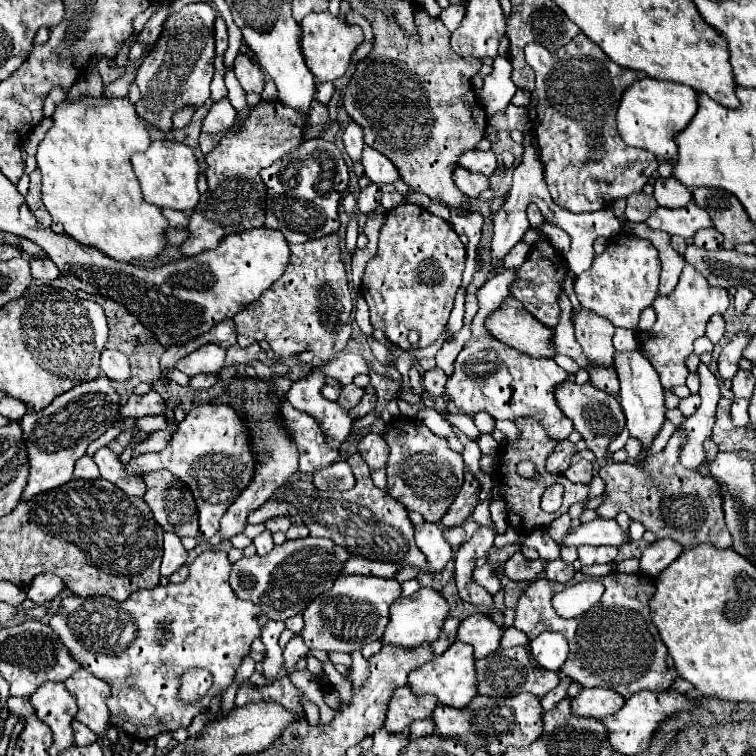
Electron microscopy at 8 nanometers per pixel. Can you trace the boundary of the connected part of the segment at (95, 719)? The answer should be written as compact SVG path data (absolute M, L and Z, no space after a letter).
M86 670L74 672L74 676L70 676L64 682L64 686L72 696L76 696L78 704L76 720L86 724L99 736L105 734L110 716L106 706L106 698L110 696L110 686Z

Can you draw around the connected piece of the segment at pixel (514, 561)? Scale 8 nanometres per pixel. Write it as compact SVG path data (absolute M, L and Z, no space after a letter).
M514 552L506 564L504 564L504 576L508 580L526 580L532 582L540 576L540 572L544 570L544 562L542 560L526 560L522 552Z

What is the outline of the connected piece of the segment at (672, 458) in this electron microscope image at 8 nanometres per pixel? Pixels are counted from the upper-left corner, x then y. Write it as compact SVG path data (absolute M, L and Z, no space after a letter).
M676 430L666 448L648 456L642 464L608 462L604 468L600 468L600 478L606 482L606 488L604 502L596 508L598 516L616 518L616 514L626 512L632 520L654 532L656 538L672 538L686 548L700 542L714 544L716 548L728 548L732 536L724 524L718 484L714 478L688 470L678 462L678 452L685 443L684 430Z

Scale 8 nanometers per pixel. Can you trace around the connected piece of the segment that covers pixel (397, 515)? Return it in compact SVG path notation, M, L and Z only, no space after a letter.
M358 454L348 456L348 464L356 478L356 486L346 492L322 492L308 480L294 480L294 484L280 486L274 494L278 500L270 498L258 510L248 516L248 524L264 524L274 516L294 516L300 514L304 524L310 528L310 536L330 538L334 544L342 546L354 556L364 556L378 562L392 562L398 566L412 566L418 572L430 574L428 560L414 540L414 526L408 518L406 508L392 500L384 490L376 488L370 478L370 468Z

